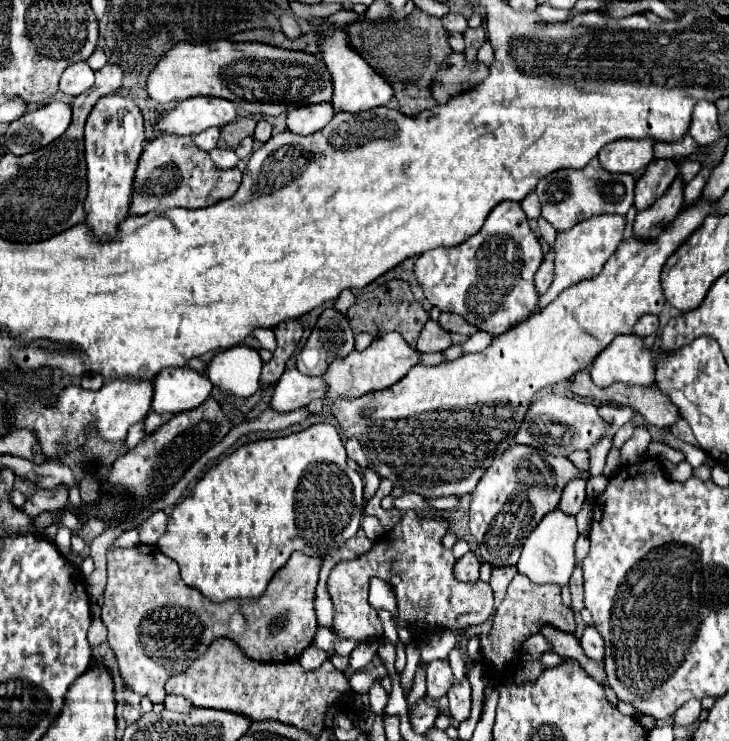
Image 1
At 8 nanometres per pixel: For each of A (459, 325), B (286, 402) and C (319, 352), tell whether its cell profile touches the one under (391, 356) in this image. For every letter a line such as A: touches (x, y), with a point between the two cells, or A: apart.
A: apart
B: touches (324, 387)
C: touches (336, 359)

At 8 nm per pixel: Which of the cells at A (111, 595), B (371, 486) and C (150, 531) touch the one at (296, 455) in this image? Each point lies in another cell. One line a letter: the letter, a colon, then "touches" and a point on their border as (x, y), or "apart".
A: touches (179, 570)
B: touches (363, 488)
C: touches (165, 530)

